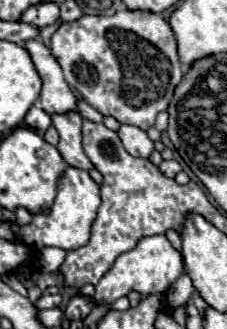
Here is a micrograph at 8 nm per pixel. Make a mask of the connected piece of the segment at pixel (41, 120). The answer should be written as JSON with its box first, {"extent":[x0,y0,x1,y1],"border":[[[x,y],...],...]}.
{"extent":[24,104,52,134],"border":[[[34,104],[34,106],[28,110],[28,116],[24,118],[24,122],[26,122],[26,126],[30,126],[32,130],[36,130],[36,132],[40,132],[40,134],[44,134],[46,128],[52,124],[50,114],[46,114],[46,112],[40,108],[40,104]]]}

